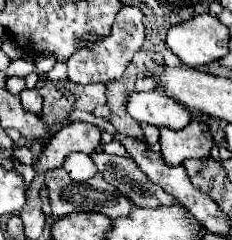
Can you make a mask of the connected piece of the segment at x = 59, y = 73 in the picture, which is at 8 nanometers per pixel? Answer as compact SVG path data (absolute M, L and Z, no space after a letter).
M56 62L54 69L47 73L47 79L55 82L68 80L66 64Z

